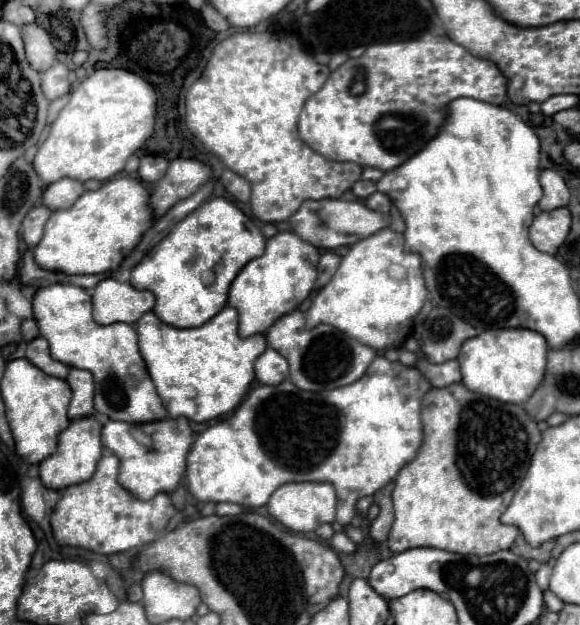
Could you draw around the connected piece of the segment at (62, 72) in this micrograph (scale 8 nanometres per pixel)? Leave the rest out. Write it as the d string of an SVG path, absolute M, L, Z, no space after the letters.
M57 62L53 68L49 68L47 72L43 72L41 88L43 88L43 94L49 100L57 100L57 98L65 96L69 92L69 88L71 88L71 84L67 80L67 66Z

